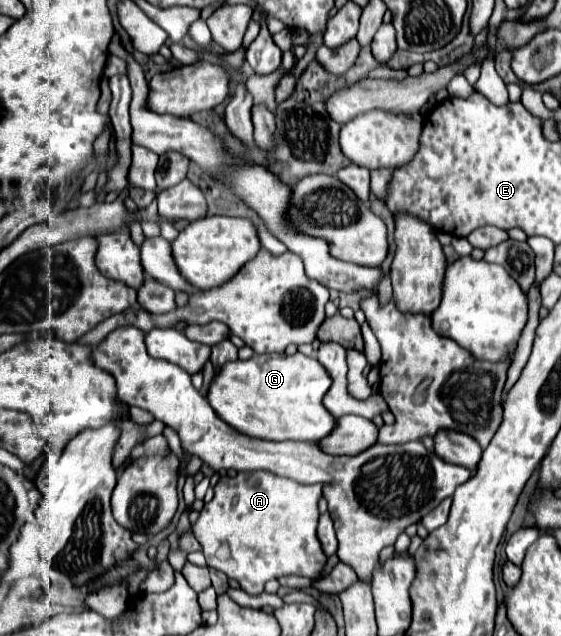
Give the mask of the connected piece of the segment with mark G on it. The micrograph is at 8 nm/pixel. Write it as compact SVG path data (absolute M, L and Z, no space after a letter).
M303 353L285 355L253 355L247 361L225 363L207 393L211 409L233 429L249 437L269 441L319 441L333 431L335 419L321 405L321 397L329 391L331 379L323 365Z

